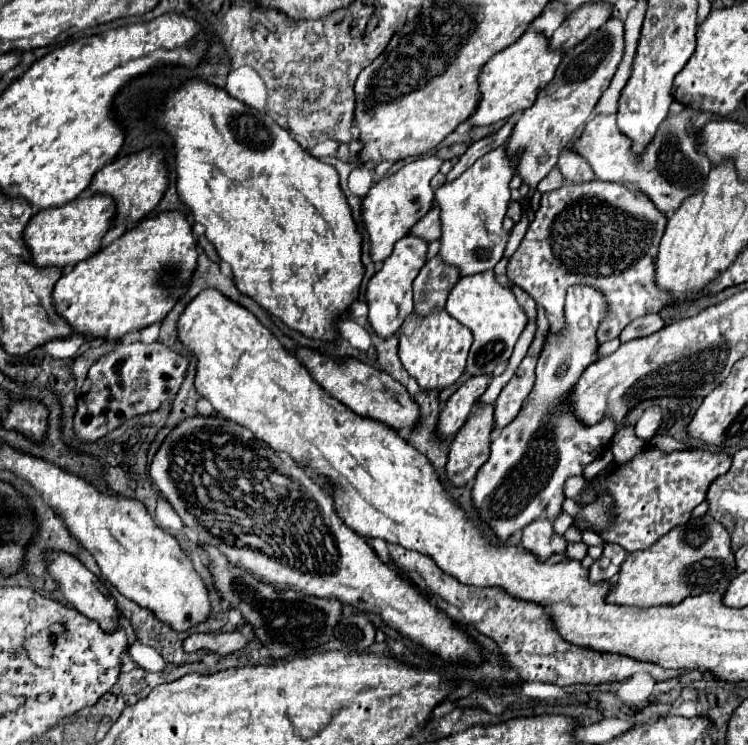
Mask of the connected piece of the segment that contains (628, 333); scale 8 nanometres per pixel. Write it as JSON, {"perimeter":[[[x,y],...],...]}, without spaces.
{"perimeter":[[[648,314],[644,318],[636,318],[632,320],[620,334],[620,342],[628,342],[632,338],[638,338],[638,336],[648,336],[648,334],[654,334],[656,330],[660,330],[664,326],[662,318],[658,314]]]}

